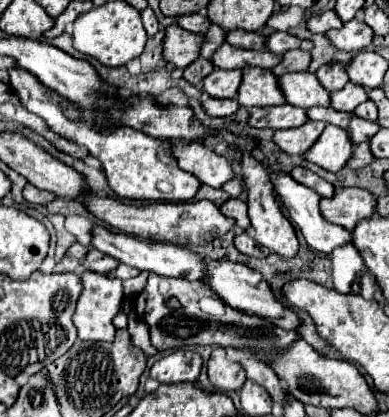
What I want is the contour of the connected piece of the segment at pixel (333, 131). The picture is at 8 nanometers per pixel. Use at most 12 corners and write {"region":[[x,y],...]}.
{"region":[[326,126],[304,158],[328,172],[344,168],[354,144]]}

